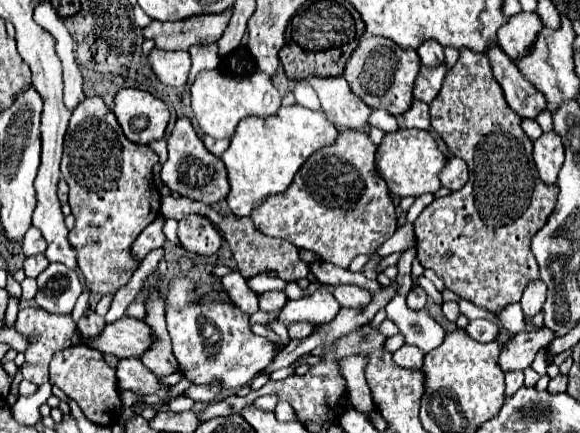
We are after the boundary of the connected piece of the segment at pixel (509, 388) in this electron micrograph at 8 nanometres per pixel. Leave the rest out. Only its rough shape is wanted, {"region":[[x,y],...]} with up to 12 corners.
{"region":[[520,371],[506,373],[506,393],[518,391],[524,383]]}

